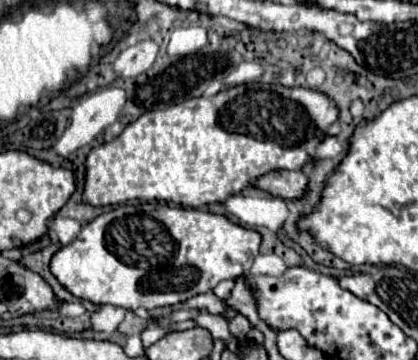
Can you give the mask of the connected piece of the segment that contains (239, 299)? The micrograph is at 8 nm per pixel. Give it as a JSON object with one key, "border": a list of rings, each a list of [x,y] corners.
{"border":[[[237,278],[235,280],[235,288],[231,292],[231,298],[229,298],[229,304],[239,310],[243,316],[247,316],[251,320],[251,324],[259,330],[267,330],[265,322],[259,318],[257,314],[257,304],[255,304],[255,288],[251,288],[245,278]]]}

